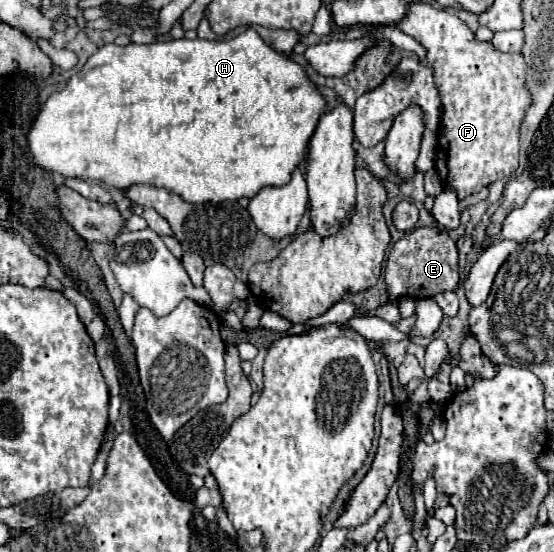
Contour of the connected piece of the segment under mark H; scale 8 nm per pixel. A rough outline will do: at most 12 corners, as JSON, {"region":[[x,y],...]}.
{"region":[[254,29],[100,47],[26,141],[188,203],[286,185],[326,111]]}

